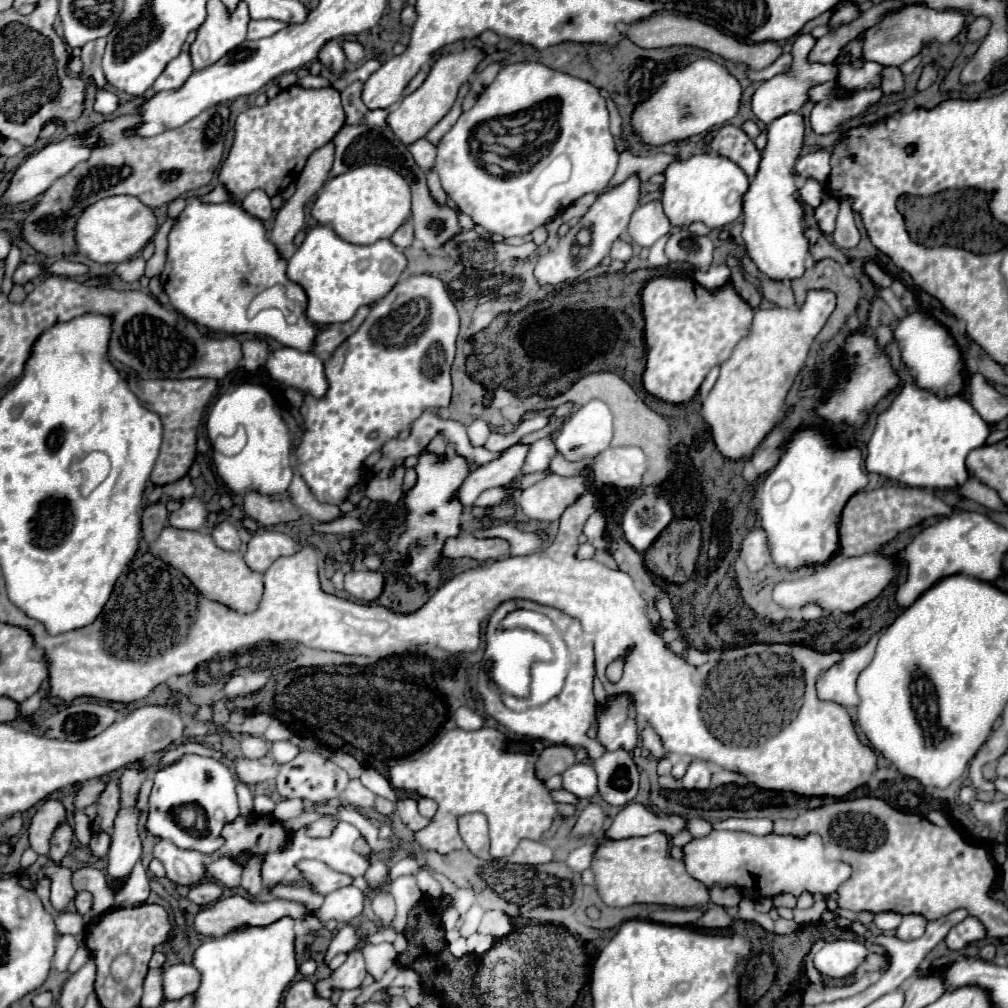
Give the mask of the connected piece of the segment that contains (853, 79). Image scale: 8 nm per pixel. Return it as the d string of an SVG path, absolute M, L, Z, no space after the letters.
M862 64L862 68L846 68L842 76L838 76L836 84L840 88L856 88L856 90L868 90L874 86L880 86L882 68L878 64Z

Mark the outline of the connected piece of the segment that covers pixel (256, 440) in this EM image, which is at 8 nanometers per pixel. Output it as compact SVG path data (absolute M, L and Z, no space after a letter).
M240 384L234 392L222 394L206 420L206 430L210 442L214 442L220 434L230 436L236 432L238 426L244 426L248 444L240 454L224 456L220 452L214 452L214 464L220 480L224 486L232 492L246 492L246 488L262 488L262 494L284 498L288 484L292 480L292 466L290 466L290 432L280 416L280 410L272 398L272 394L258 384Z

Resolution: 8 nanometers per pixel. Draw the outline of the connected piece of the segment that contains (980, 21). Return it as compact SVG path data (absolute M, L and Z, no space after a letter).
M976 18L968 28L968 40L982 40L988 34L990 18Z

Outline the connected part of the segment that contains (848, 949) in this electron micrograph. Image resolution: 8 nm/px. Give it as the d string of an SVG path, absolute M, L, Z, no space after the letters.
M834 940L834 942L826 942L820 950L816 950L812 954L812 962L820 974L830 978L844 978L862 964L866 954L868 948L862 942Z

